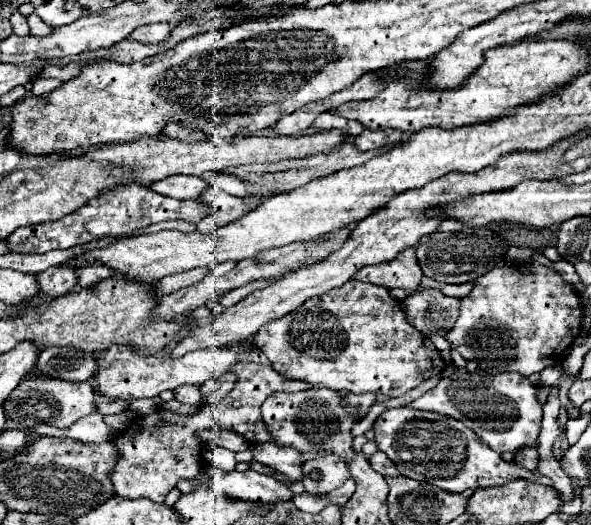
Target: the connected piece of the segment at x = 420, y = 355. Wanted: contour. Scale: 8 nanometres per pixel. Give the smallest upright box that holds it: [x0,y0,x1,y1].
[253,280,447,398]

